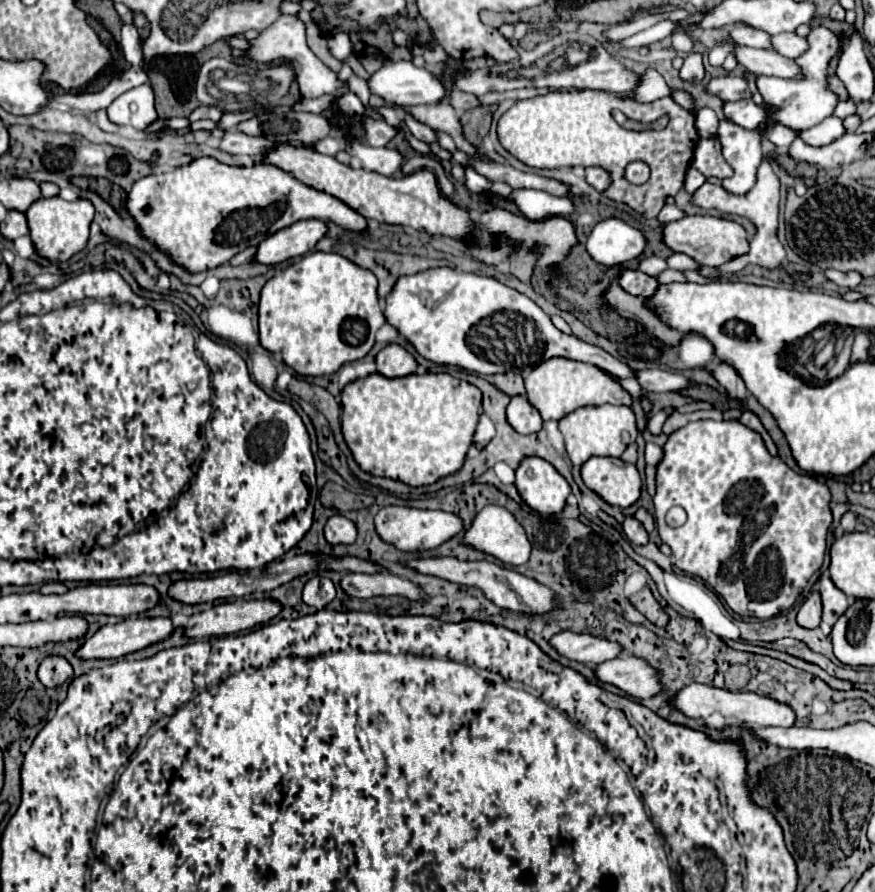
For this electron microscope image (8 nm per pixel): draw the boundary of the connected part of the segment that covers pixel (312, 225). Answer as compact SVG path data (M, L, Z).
M300 220L282 232L276 232L268 240L258 246L258 254L254 260L262 264L278 264L288 258L302 256L318 244L322 236L326 236L328 226L322 220Z

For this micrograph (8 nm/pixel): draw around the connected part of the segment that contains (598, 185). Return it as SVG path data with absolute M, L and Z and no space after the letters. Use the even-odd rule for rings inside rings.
M586 168L586 180L600 192L610 186L610 174L604 168Z

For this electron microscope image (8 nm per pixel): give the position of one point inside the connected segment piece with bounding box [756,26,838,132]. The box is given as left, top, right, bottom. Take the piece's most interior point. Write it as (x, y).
(803, 103)

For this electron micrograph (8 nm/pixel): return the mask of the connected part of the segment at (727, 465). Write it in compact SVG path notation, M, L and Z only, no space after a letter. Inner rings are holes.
M700 420L700 422L690 422L686 426L682 426L680 430L672 432L664 444L664 458L660 460L658 468L656 468L656 496L654 496L654 508L656 508L656 528L660 532L662 542L666 542L672 548L674 554L674 566L678 570L682 570L684 574L692 574L702 578L720 598L724 598L726 606L732 608L738 616L742 618L760 618L760 620L768 620L772 616L778 616L780 612L788 610L796 598L800 596L800 592L804 590L804 586L808 584L810 576L822 566L824 560L824 550L826 550L826 532L828 526L832 524L832 512L830 512L830 490L826 484L818 482L814 476L810 474L798 474L792 468L786 466L786 462L776 454L772 456L764 444L764 438L754 432L752 428L744 426L738 420ZM672 506L682 506L688 514L688 520L684 526L680 528L670 528L666 524L666 512Z

